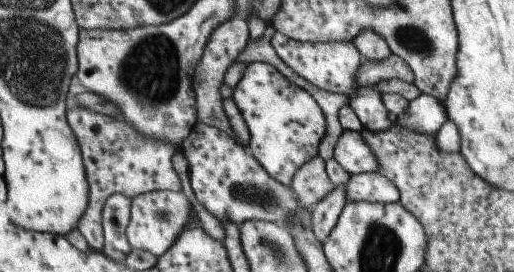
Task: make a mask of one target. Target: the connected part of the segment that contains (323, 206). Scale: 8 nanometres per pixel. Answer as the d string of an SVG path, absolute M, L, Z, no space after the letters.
M337 186L332 194L328 194L316 208L311 211L311 229L315 238L323 243L328 236L329 229L338 224L342 211L348 204L346 196L346 186Z

